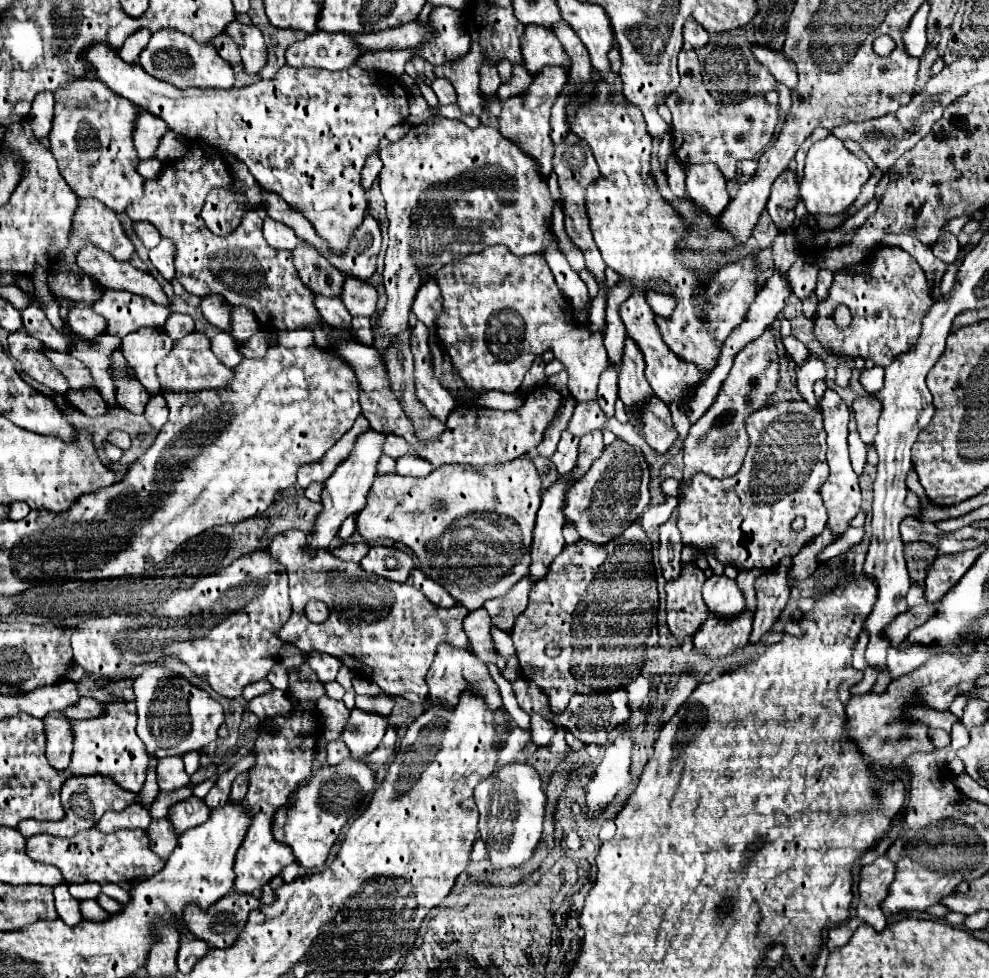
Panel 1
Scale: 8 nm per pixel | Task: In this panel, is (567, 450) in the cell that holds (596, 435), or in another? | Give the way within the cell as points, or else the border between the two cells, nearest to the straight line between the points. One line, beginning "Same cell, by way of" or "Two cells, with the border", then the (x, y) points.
Two cells, with the border (563, 477), (568, 475), (568, 473), (571, 473), (573, 471), (573, 468), (575, 468), (576, 466), (580, 437)

